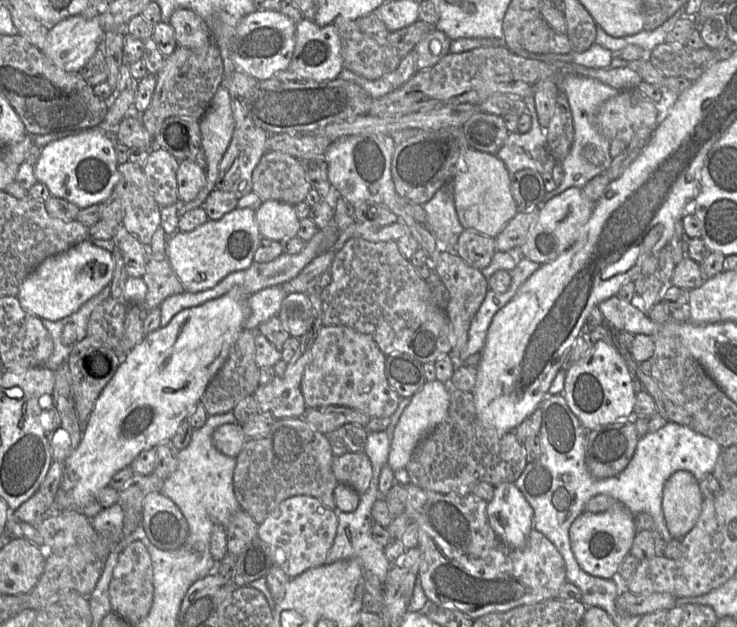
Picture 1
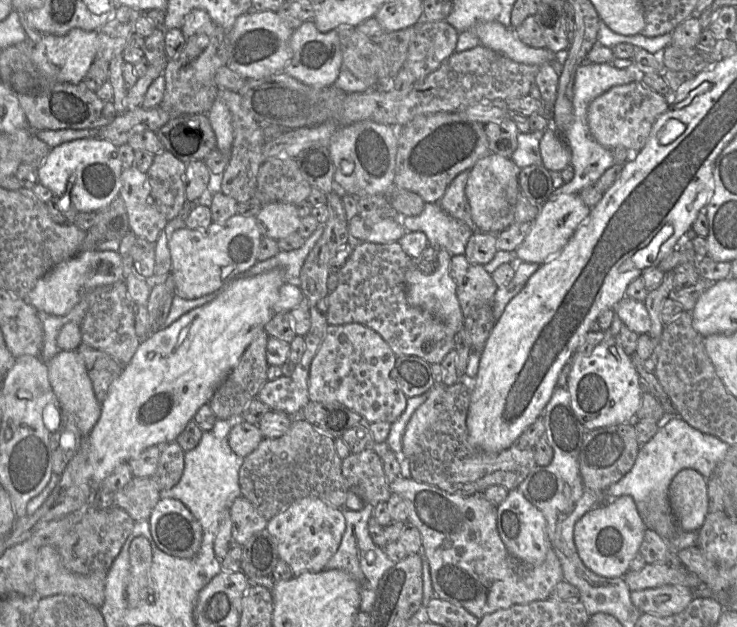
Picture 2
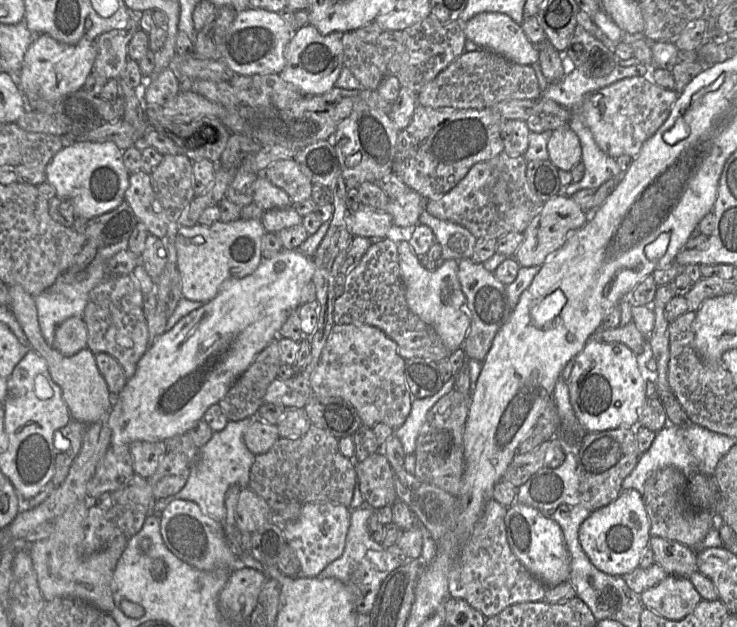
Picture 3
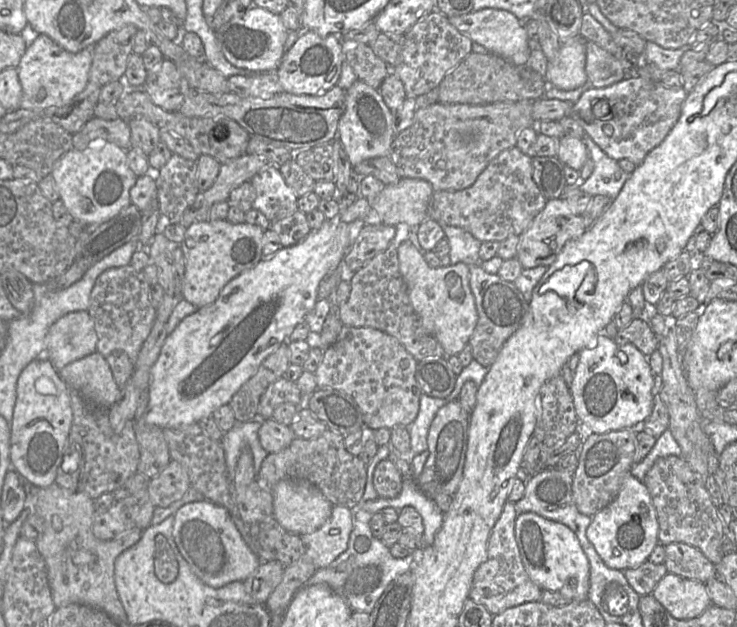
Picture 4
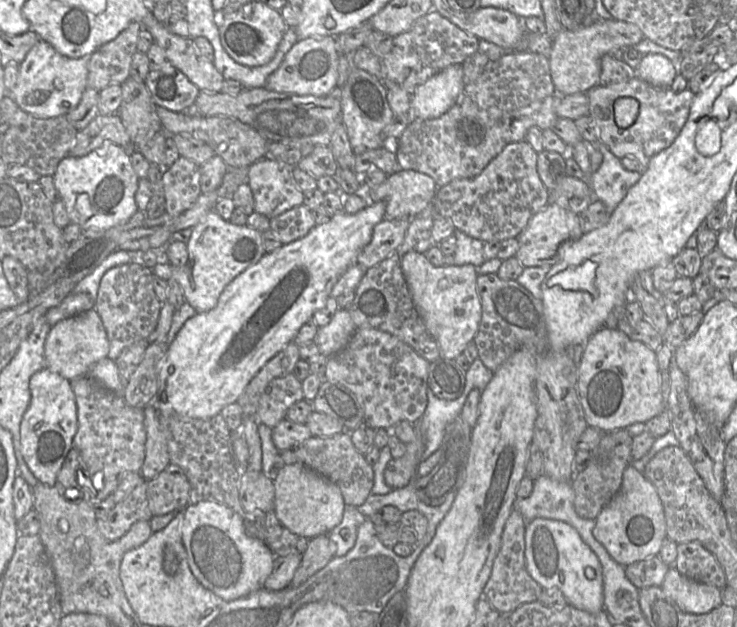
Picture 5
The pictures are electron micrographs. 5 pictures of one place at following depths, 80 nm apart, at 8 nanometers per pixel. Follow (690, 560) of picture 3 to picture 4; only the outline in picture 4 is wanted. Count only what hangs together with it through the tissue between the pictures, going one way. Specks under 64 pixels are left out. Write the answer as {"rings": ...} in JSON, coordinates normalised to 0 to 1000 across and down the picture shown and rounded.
{"rings":[[[929,866],[901,871],[901,903],[906,914],[958,930],[973,920],[972,903],[948,876]]]}

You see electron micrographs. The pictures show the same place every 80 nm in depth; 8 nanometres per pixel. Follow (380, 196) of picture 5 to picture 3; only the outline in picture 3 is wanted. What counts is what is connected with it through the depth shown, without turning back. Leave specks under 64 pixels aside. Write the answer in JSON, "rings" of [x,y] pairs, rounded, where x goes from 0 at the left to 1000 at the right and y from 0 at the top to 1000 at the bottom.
{"rings":[[[556,301],[541,316],[529,317],[524,338],[531,344],[535,359],[543,364],[563,362],[578,322],[567,306]]]}

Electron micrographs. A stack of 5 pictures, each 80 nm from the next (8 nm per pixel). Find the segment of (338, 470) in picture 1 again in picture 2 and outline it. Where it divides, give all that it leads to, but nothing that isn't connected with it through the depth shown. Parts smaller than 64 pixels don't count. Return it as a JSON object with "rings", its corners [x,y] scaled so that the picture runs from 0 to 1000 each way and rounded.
{"rings":[[[506,718],[476,722],[464,732],[464,756],[475,781],[505,807],[525,801],[532,788],[518,730]]]}

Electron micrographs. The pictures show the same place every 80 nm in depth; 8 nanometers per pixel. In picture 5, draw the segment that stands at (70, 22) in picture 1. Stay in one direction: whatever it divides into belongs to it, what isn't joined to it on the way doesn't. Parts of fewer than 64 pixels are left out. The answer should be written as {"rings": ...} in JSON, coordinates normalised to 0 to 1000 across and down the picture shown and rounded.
{"rings":[[[54,62],[26,102],[22,139],[11,148],[34,180],[54,190],[90,185],[109,163],[118,140],[121,89],[94,93]]]}

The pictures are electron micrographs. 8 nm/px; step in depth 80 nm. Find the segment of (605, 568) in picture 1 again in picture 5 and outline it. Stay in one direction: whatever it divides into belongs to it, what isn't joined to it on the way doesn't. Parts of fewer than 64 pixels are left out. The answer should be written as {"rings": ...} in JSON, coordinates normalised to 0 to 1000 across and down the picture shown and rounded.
{"rings":[[[855,740],[839,786],[807,828],[803,852],[839,900],[849,904],[891,887],[905,860],[900,805],[886,772]]]}

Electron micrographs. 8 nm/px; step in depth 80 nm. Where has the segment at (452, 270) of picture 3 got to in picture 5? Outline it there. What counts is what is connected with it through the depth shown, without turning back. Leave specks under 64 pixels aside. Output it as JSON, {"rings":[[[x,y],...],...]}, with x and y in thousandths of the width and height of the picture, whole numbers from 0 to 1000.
{"rings":[[[555,400],[545,408],[544,427],[560,483],[596,553],[597,569],[617,573],[635,547],[642,545],[653,512],[649,427],[639,421],[589,424],[574,404],[566,400]]]}

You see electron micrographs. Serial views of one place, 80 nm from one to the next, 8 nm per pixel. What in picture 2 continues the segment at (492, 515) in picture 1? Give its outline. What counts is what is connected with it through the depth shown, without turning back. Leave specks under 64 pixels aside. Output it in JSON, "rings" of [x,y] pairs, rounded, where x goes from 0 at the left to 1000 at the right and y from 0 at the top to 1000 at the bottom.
{"rings":[[[703,780],[692,781],[687,796],[674,805],[674,845],[689,880],[714,898],[734,900],[749,874],[737,820]]]}

